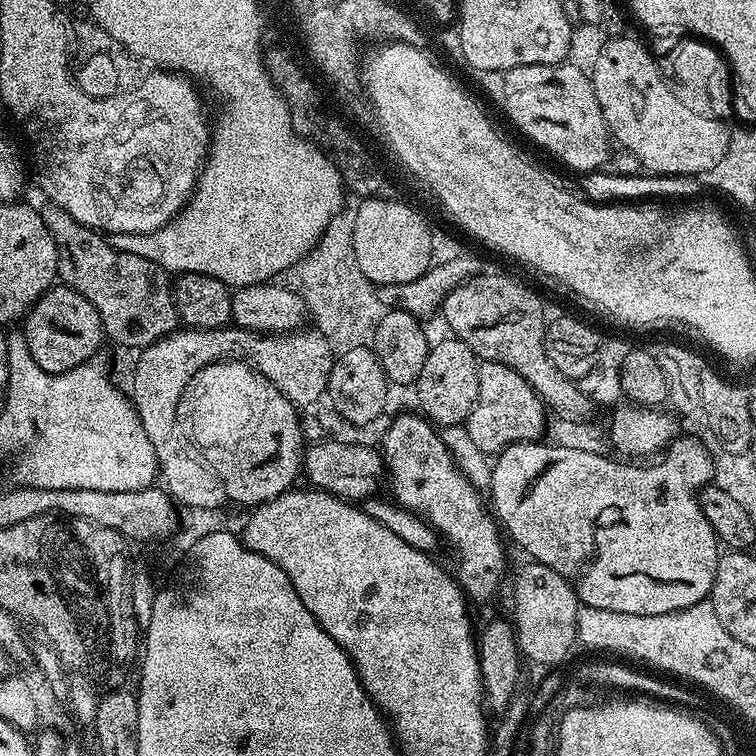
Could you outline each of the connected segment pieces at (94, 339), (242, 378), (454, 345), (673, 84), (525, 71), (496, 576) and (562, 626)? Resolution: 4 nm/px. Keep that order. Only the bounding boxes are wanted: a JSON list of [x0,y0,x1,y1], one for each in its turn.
[[23,286,105,374],[176,360,306,510],[415,338,481,428],[662,38,734,122],[503,62,613,174],[382,414,504,604],[512,562,581,664]]

